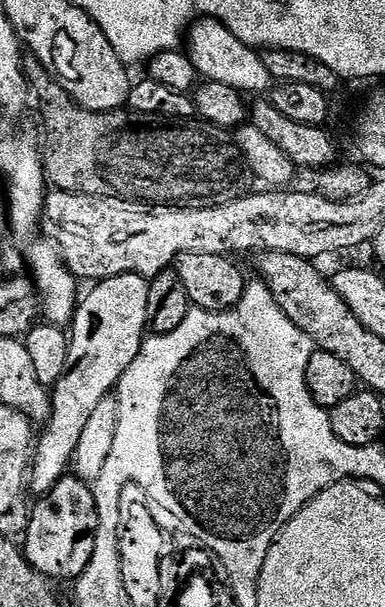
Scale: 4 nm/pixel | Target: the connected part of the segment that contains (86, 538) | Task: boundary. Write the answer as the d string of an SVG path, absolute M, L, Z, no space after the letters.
M76 476L61 478L51 488L49 494L42 494L36 499L37 507L29 518L29 527L25 530L25 542L23 541L23 553L25 559L37 569L40 574L50 580L57 578L70 578L76 580L82 572L91 564L95 552L96 529L99 528L99 513L96 512L96 500L93 495L94 487Z

